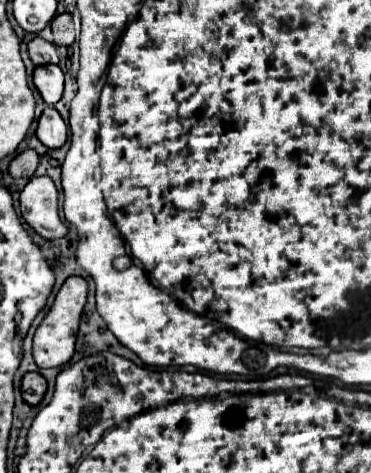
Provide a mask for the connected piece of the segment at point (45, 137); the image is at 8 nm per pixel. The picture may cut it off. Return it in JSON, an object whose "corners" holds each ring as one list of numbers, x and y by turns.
{"corners":[[46,107,42,111,40,121,38,121,38,129,36,129,36,137,48,149,58,149,66,143,68,129,66,129,64,119,60,117,60,113,54,107]]}

